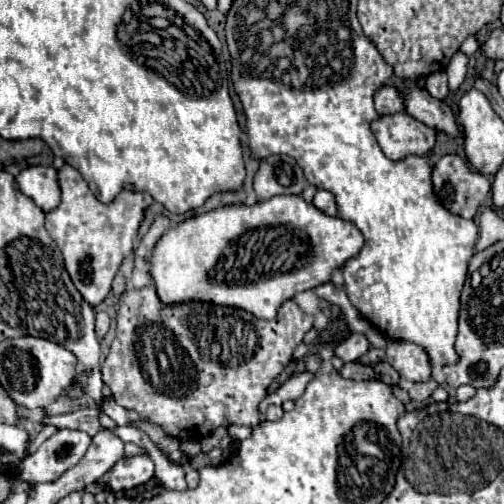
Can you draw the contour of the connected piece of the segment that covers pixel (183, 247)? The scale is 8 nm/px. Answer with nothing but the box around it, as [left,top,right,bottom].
[149,195,365,319]

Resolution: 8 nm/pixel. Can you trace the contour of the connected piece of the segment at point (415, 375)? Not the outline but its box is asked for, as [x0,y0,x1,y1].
[385,341,431,381]

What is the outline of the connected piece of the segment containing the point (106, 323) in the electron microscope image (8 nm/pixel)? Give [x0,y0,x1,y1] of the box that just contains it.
[95,311,111,339]

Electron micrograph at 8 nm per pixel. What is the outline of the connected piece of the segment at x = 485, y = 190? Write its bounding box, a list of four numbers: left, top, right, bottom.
[433,155,491,219]

